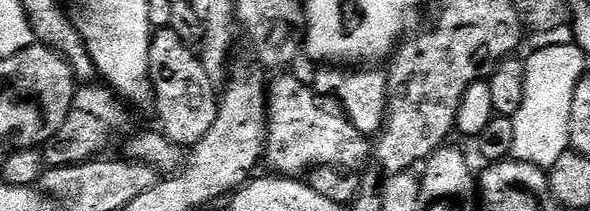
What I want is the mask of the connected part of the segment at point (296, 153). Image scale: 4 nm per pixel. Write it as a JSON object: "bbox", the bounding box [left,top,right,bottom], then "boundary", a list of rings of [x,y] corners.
{"bbox":[265,73,372,177],"boundary":[[[278,73],[271,83],[268,83],[268,110],[270,113],[270,128],[266,138],[265,162],[271,163],[277,174],[287,177],[302,177],[319,167],[337,167],[339,169],[358,169],[365,159],[372,155],[372,143],[360,129],[347,118],[341,110],[333,111],[328,104],[322,103],[323,96],[313,91],[302,79],[297,79],[290,73]]]}

